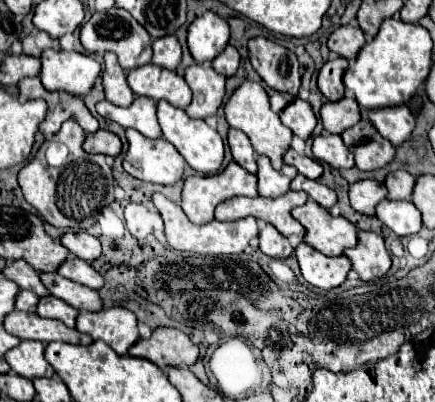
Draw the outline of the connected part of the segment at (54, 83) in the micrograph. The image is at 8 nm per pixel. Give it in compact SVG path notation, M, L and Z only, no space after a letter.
M46 50L42 52L40 80L50 92L70 92L84 98L94 88L100 70L100 62L92 56L74 50Z

